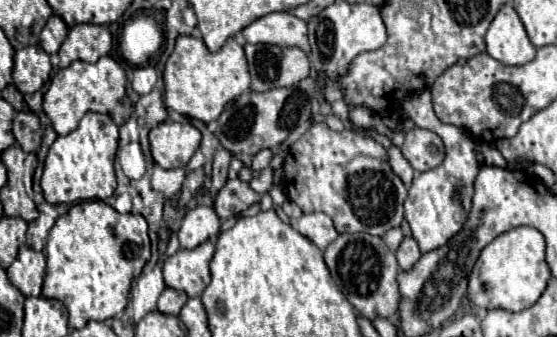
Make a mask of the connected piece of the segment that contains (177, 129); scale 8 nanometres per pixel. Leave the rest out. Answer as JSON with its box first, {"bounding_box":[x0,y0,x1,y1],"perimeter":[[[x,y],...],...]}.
{"bounding_box":[150,121,200,169],"perimeter":[[[164,121],[150,131],[154,161],[164,169],[186,167],[200,145],[200,131],[192,123]]]}

